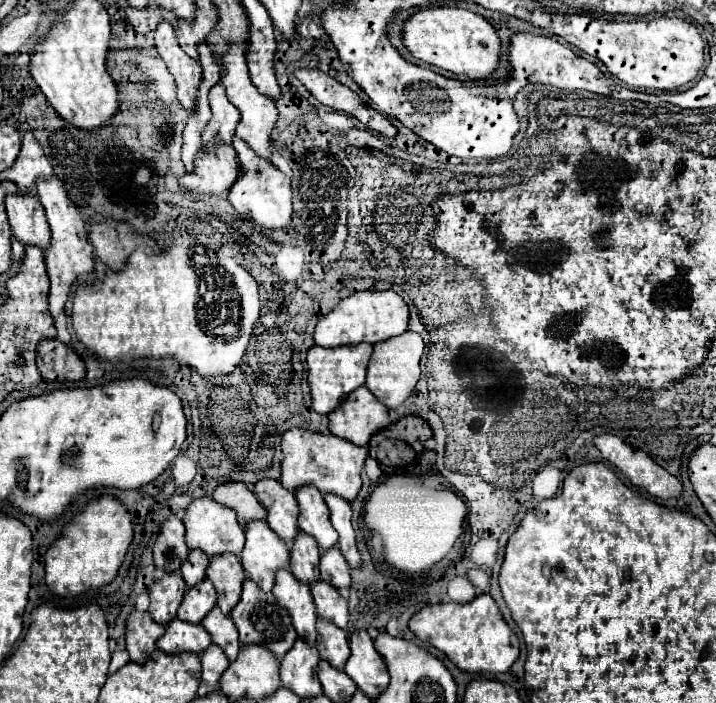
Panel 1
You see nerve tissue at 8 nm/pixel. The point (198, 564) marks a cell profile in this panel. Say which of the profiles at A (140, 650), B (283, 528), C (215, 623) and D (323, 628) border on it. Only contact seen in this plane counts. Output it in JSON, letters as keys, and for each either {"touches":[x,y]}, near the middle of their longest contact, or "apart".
{"A":"apart","B":"apart","C":"apart","D":"apart"}

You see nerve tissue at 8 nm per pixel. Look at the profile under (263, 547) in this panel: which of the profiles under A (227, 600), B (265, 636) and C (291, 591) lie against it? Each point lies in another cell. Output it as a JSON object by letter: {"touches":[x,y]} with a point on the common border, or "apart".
{"A":{"touches":[242,565]},"B":{"touches":[258,585]},"C":{"touches":[275,575]}}

